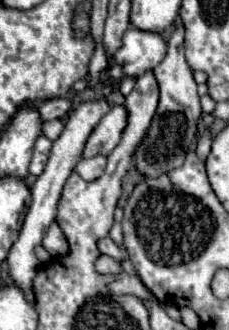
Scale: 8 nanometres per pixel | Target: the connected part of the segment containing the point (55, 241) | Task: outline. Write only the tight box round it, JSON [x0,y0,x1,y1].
[43,223,69,257]

